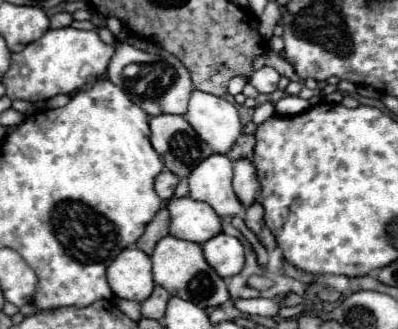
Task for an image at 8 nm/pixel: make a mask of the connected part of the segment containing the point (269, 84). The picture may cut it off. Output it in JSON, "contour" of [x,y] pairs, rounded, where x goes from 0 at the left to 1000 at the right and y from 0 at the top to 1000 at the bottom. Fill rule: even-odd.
{"contour":[[[658,204],[658,210],[638,216],[633,234],[628,234],[628,252],[643,264],[648,283],[683,283],[683,277],[693,277],[698,246],[704,246],[704,228],[683,204]]]}

